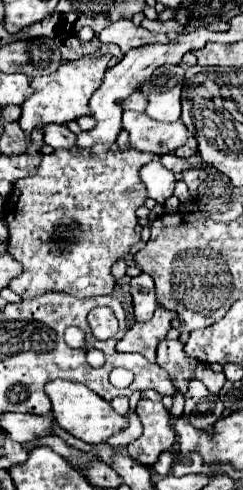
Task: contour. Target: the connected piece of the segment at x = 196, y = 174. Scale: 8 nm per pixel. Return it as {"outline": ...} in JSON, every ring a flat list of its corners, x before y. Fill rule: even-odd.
{"outline":[[187,169,187,171,183,171,183,173,181,173,181,177,183,177,183,181,187,183,189,191,191,191,191,193,195,193,195,191,197,191,197,187,199,187,199,183,207,177,207,173,205,173,203,169]]}

